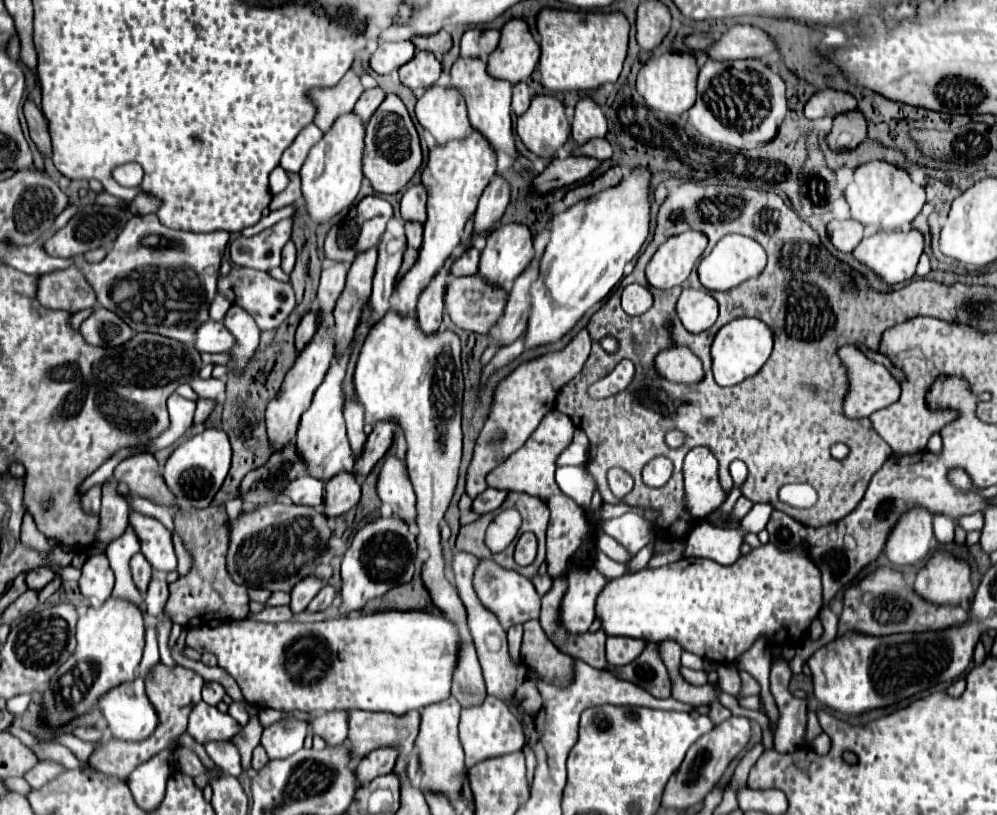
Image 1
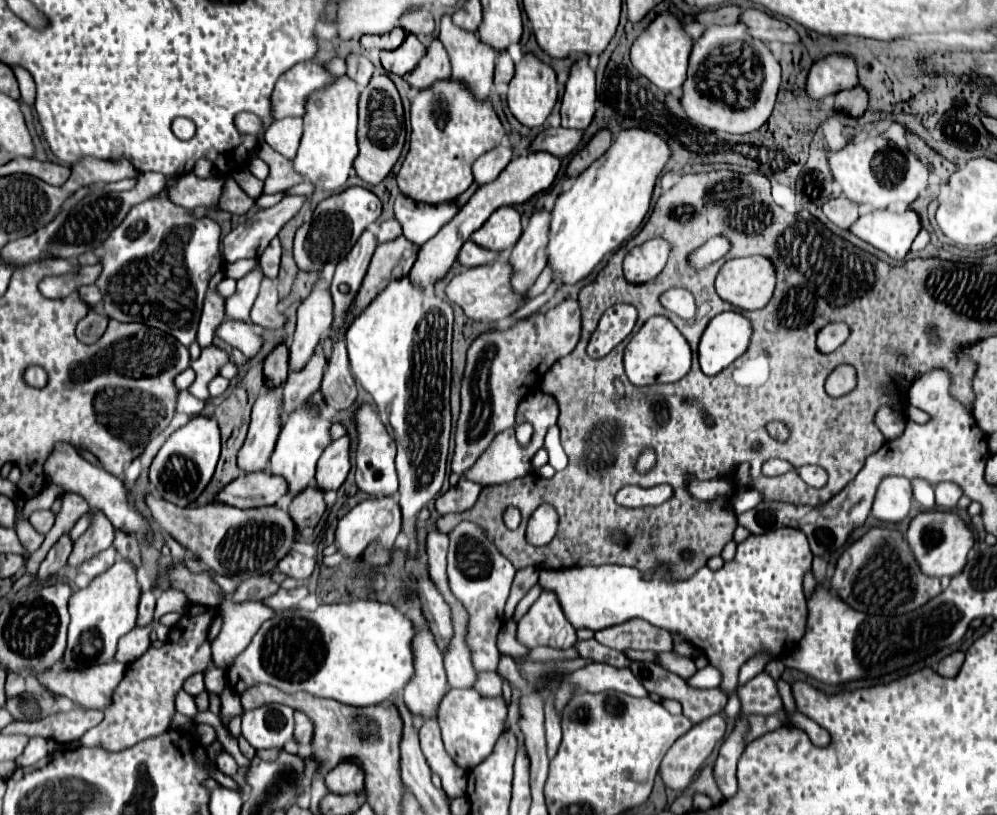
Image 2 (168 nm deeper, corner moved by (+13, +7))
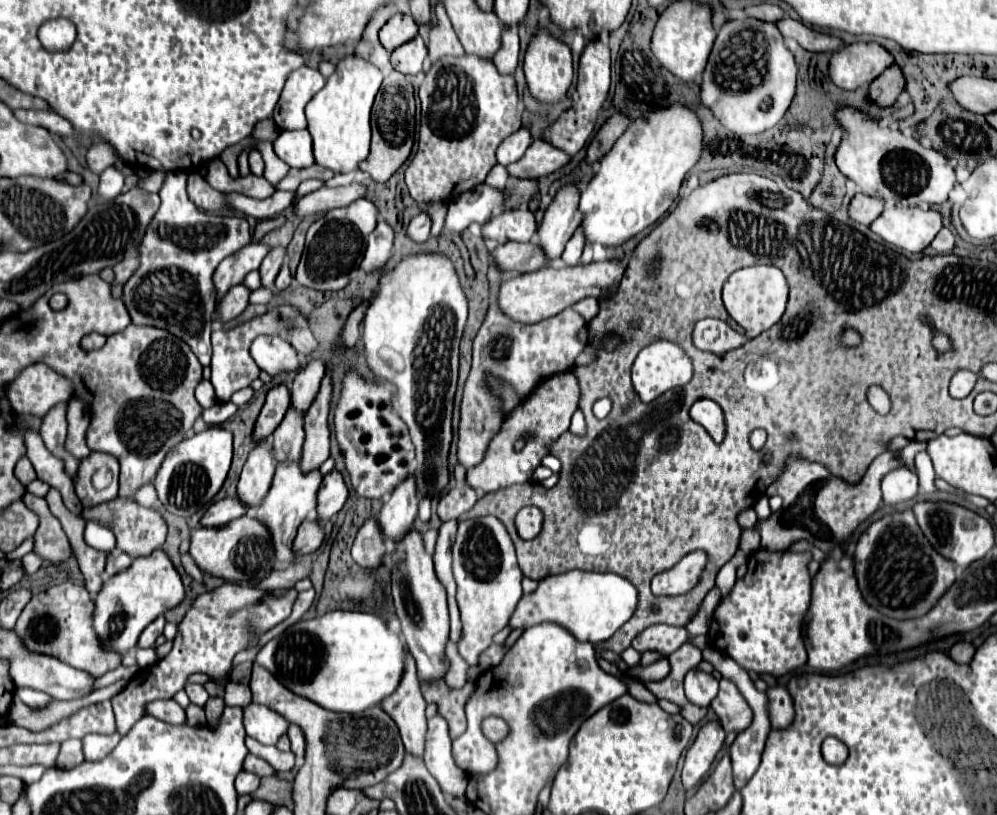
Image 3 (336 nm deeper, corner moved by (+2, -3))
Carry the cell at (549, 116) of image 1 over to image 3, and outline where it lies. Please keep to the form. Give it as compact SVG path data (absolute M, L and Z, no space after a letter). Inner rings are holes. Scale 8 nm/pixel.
M540 30L528 50L526 50L526 56L524 56L524 74L526 74L526 84L528 84L528 90L532 94L532 98L536 98L540 104L558 104L570 84L572 84L572 54L570 54L570 48L558 40L554 40L546 30Z

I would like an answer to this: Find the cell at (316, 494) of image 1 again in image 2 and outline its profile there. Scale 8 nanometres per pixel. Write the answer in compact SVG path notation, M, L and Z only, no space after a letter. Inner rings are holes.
M253 472L241 474L233 482L229 482L221 492L215 494L215 502L225 502L237 508L253 508L275 504L285 494L287 484L283 478L267 472Z

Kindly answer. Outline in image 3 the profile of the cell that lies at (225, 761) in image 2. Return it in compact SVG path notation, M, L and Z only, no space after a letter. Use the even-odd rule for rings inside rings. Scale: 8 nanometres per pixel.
M242 770L236 778L236 790L238 790L238 794L250 794L258 788L258 782L260 782L260 778L256 774Z

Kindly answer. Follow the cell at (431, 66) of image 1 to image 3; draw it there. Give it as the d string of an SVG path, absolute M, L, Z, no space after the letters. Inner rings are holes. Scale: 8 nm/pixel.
M416 36L412 42L396 48L390 56L394 70L402 72L402 74L420 74L422 72L422 64L424 58L428 54L428 46L424 44L424 40L420 36Z

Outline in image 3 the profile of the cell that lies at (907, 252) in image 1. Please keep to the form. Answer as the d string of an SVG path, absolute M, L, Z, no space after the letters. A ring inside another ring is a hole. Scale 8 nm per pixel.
M886 202L882 214L870 224L870 230L888 244L902 248L908 254L920 254L942 228L942 218L936 210L920 210L908 206L888 209Z

